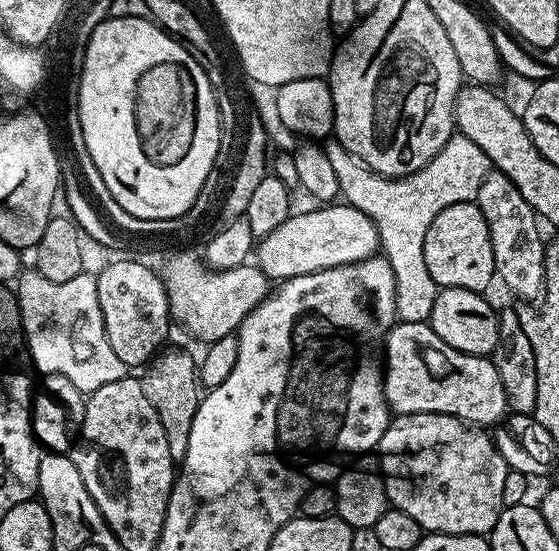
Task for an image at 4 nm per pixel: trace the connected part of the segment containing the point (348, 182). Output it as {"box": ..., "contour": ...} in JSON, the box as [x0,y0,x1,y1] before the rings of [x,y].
{"box":[323,134,491,321],"contour":[[[454,134],[427,166],[406,176],[381,176],[356,160],[337,139],[326,139],[323,147],[339,178],[340,199],[355,206],[355,210],[363,210],[363,214],[375,222],[380,251],[391,270],[395,270],[397,320],[428,321],[439,285],[431,278],[431,270],[427,270],[427,261],[423,259],[423,238],[427,238],[427,230],[431,230],[431,222],[435,222],[439,210],[475,201],[479,186],[491,169],[487,154],[483,154],[471,138]]]}

